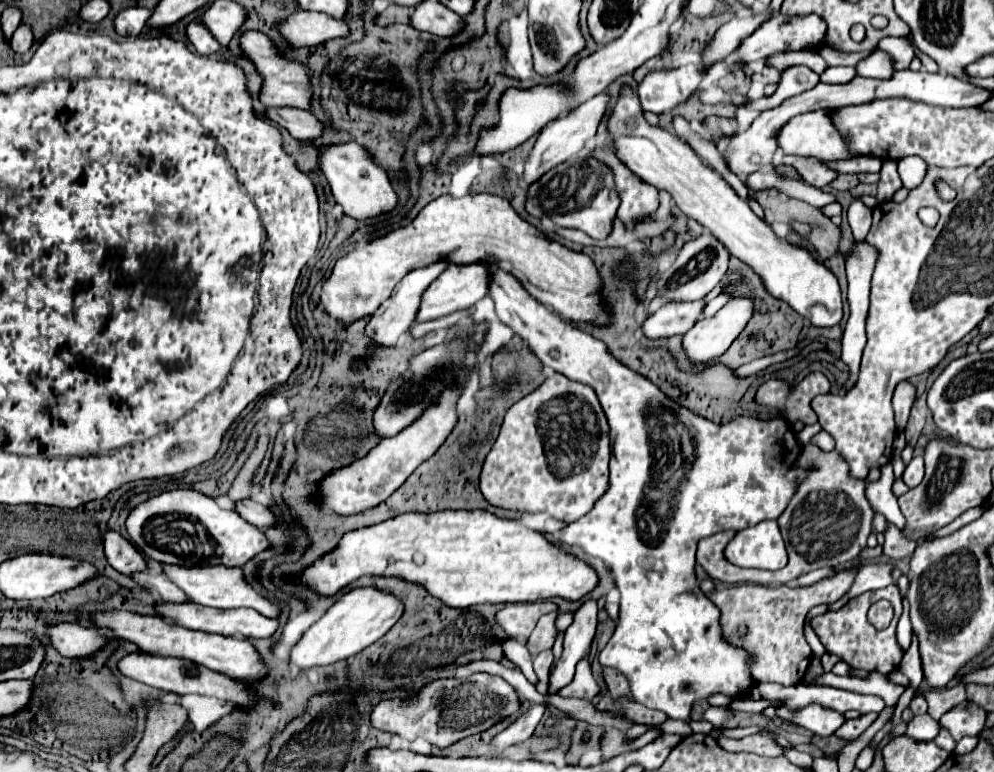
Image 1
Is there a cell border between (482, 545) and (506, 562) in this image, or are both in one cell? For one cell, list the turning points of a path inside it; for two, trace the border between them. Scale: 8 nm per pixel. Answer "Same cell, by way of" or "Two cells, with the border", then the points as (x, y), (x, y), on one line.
Same cell, by way of (495, 550)

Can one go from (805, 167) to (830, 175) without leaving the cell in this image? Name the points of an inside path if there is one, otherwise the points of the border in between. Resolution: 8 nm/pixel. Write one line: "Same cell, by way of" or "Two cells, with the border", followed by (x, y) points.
Same cell, by way of (818, 171)

